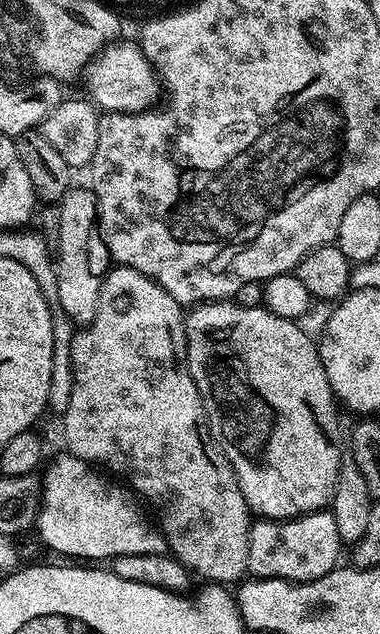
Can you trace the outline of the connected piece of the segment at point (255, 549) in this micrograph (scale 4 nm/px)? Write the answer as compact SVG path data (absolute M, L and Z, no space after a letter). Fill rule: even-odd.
M322 509L296 519L258 518L249 528L250 576L259 579L288 579L306 583L331 573L338 566L343 544L335 529L332 510Z

